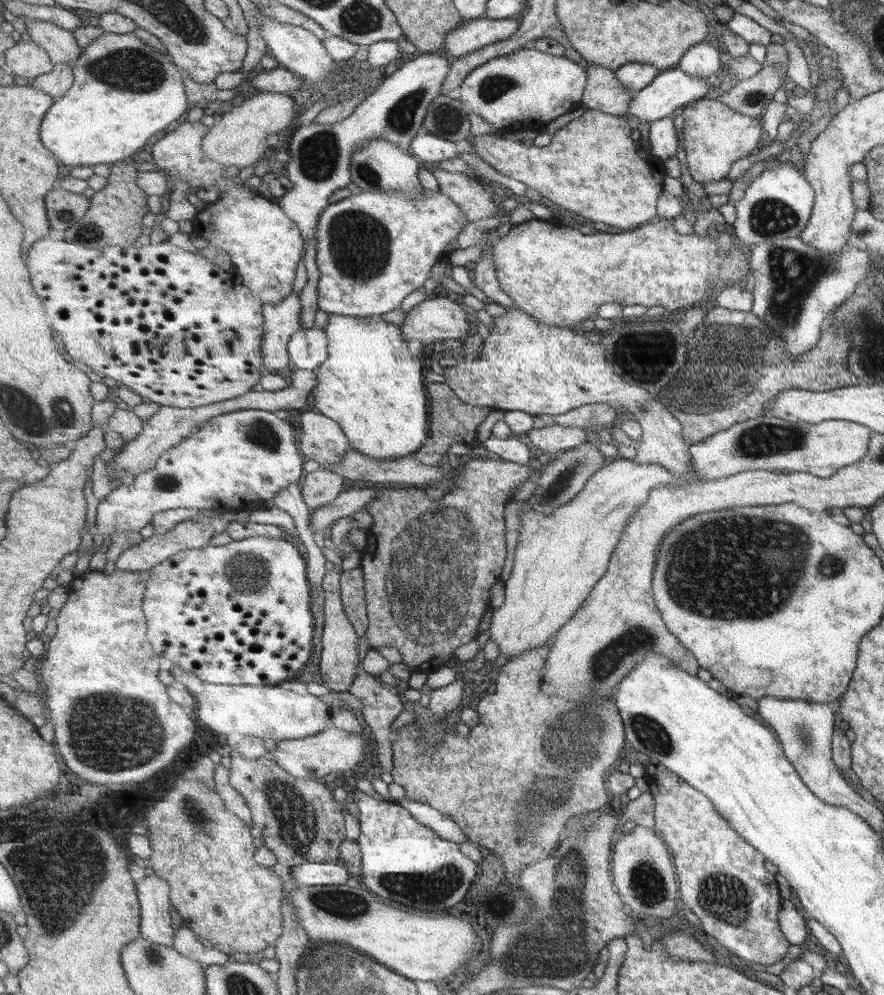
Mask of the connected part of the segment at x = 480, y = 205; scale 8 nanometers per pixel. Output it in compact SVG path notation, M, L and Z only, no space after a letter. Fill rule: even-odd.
M440 166L431 167L432 173L438 178L440 182L440 191L450 196L458 205L465 216L467 216L467 222L475 223L478 220L489 217L500 217L502 215L493 196L483 188L483 181L479 180L475 176L471 176L469 173L464 172L449 172L443 170Z

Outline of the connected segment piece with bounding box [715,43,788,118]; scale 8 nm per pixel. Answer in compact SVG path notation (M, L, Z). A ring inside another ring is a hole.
M773 43L765 47L764 62L757 74L747 80L734 83L727 93L723 92L715 100L745 116L758 118L757 114L761 114L761 110L773 100L777 88L785 82L785 78L788 78L786 50L779 44Z

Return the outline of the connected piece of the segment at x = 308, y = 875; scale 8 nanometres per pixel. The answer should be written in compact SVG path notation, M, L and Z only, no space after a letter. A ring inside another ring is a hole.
M342 862L305 863L293 868L292 878L299 887L345 885L349 880L349 871Z

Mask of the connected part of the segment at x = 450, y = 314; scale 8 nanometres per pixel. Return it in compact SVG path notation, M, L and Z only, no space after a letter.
M434 296L410 310L402 325L406 340L419 338L426 346L440 340L462 339L471 334L472 325L465 307L451 299Z

